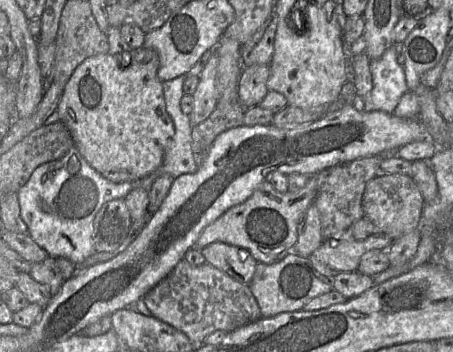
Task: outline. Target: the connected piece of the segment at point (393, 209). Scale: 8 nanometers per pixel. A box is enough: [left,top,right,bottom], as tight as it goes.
[362,174,425,240]

